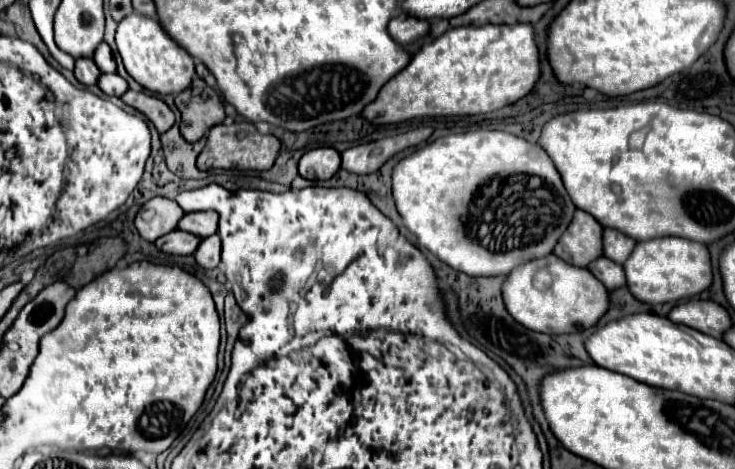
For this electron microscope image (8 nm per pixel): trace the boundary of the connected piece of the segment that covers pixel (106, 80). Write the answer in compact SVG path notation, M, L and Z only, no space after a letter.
M109 73L109 75L101 75L99 77L99 89L105 93L105 95L111 95L111 97L121 97L129 85L123 77L119 77L117 73Z

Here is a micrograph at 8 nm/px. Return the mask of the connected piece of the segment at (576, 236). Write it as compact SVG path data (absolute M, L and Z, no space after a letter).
M577 211L553 253L575 267L587 267L603 255L603 227L589 213Z

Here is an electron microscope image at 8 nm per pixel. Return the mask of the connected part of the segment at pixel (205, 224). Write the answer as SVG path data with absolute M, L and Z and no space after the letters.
M199 211L199 213L185 213L179 221L179 229L193 233L197 237L209 237L217 233L217 213L215 211Z

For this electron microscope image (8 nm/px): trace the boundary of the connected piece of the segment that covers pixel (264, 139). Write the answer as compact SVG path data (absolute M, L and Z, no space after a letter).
M235 123L233 125L215 125L209 131L207 145L197 157L197 165L201 171L209 167L221 167L221 169L251 169L251 171L265 171L271 169L275 163L275 157L279 153L279 139L273 135L261 135L253 123Z

